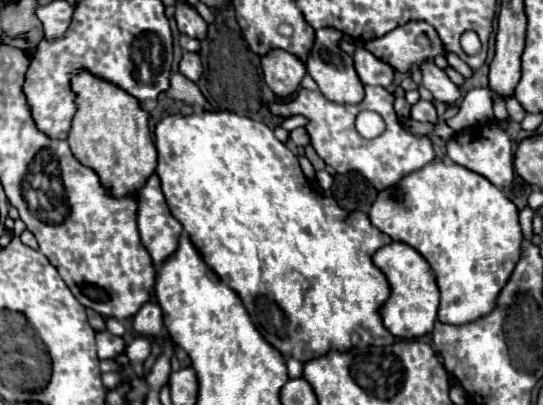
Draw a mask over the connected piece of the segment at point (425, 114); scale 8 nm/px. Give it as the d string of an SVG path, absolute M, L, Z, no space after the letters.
M419 99L415 105L411 105L411 119L435 123L435 121L437 121L437 111L435 111L433 103Z

